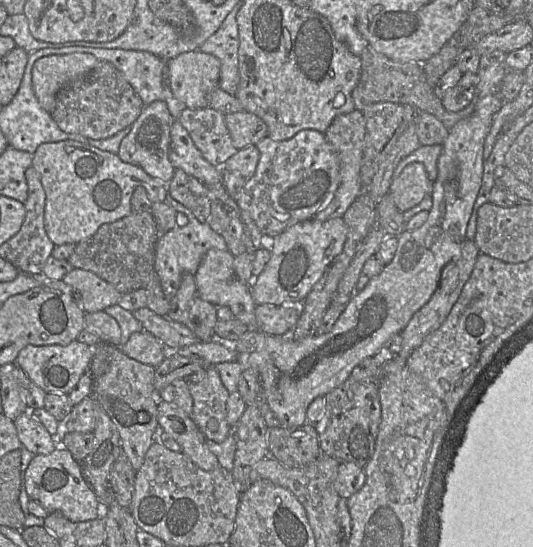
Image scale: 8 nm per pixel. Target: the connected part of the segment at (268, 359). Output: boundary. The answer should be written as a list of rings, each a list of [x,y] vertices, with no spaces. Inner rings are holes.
[[[499,91],[492,93],[478,102],[472,115],[458,121],[449,129],[437,161],[437,178],[433,182],[430,195],[432,207],[426,222],[420,228],[412,231],[404,230],[398,236],[398,245],[392,261],[385,265],[381,273],[372,278],[361,291],[349,299],[344,311],[329,332],[299,340],[293,339],[292,331],[284,335],[265,334],[263,343],[257,347],[256,351],[250,354],[239,354],[234,362],[213,365],[230,394],[238,391],[241,373],[249,368],[254,369],[258,373],[267,404],[281,425],[286,427],[305,425],[308,423],[307,408],[315,398],[325,396],[343,384],[350,377],[355,366],[364,359],[373,357],[392,336],[405,329],[412,316],[430,300],[438,288],[442,270],[459,255],[462,244],[467,239],[467,224],[482,182],[484,142],[494,115],[503,104]]]

